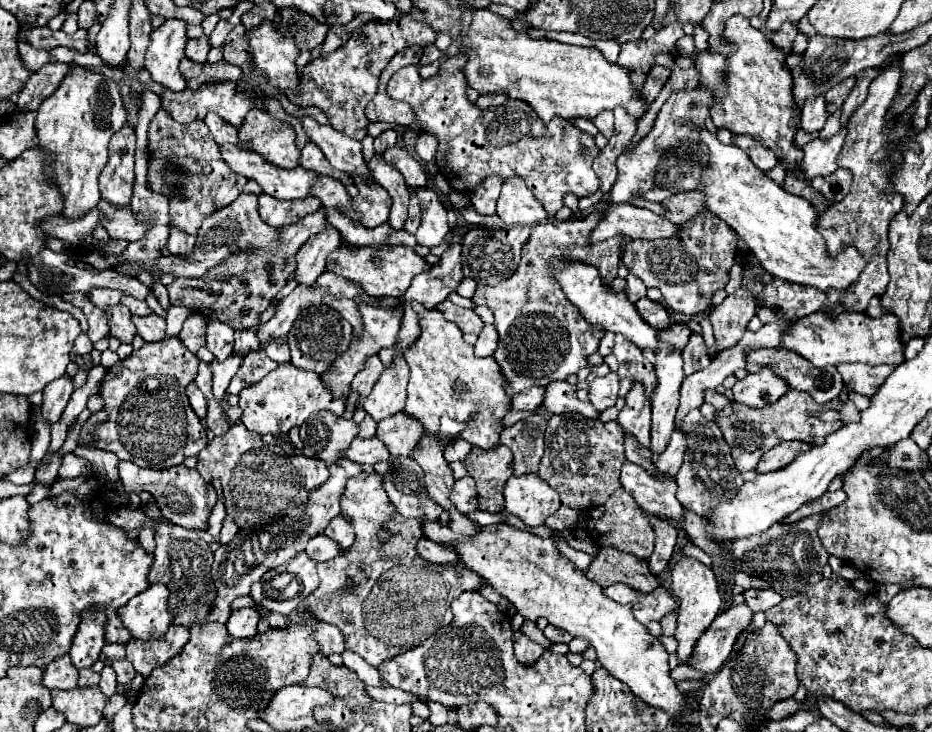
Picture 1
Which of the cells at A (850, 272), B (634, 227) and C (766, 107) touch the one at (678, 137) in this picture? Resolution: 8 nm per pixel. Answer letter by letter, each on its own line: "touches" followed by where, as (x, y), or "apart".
A: touches (706, 154)
B: touches (618, 204)
C: touches (708, 107)

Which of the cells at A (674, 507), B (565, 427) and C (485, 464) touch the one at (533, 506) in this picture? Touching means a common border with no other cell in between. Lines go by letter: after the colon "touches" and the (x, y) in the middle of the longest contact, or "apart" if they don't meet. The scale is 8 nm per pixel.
A: apart
B: touches (550, 486)
C: touches (502, 491)

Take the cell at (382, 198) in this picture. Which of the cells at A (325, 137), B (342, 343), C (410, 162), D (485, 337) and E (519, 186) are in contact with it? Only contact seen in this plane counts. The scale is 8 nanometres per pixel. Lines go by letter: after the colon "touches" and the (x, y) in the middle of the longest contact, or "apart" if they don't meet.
A: touches (362, 178)
B: apart
C: apart
D: apart
E: apart

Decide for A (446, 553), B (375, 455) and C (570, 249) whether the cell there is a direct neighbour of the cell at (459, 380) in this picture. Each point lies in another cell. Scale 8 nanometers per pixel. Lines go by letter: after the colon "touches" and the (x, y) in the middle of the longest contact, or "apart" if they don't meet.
A: apart
B: apart
C: touches (502, 375)

